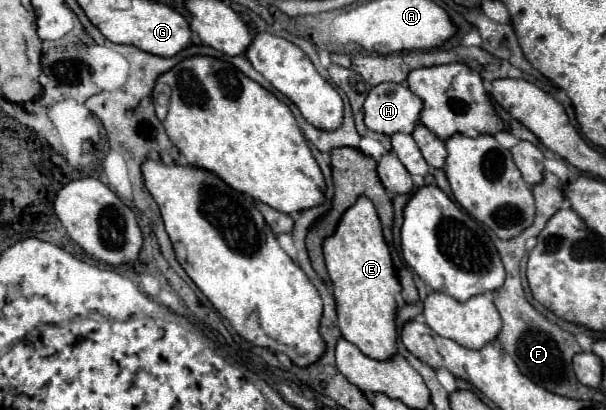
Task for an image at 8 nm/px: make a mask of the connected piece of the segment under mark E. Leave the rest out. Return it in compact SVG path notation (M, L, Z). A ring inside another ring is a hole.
M364 196L348 208L336 234L324 240L324 258L334 282L338 326L342 336L372 360L388 360L396 354L396 294L402 290L388 244L382 236L380 218L372 202Z

